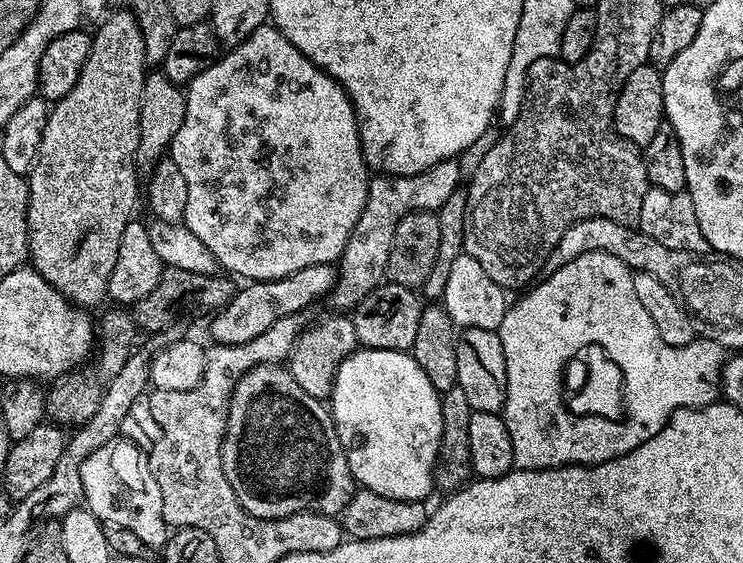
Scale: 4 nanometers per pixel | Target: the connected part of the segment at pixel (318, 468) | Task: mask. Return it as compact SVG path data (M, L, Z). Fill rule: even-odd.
M280 364L251 368L234 386L220 461L240 505L263 520L281 520L296 512L339 517L354 491L331 411L306 394Z

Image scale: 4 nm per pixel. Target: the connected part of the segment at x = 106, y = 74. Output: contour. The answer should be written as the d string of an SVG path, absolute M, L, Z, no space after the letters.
M112 10L99 21L92 36L92 45L86 66L82 66L82 74L78 74L78 82L74 82L74 90L51 105L46 130L42 138L42 146L36 155L36 161L26 179L28 182L28 255L31 267L36 269L46 282L50 282L64 296L67 296L77 306L105 303L108 295L110 274L114 270L114 262L118 262L118 242L122 242L122 230L134 219L132 212L136 208L136 151L140 137L140 99L142 86L146 75L146 61L144 58L144 35L136 15L127 10Z

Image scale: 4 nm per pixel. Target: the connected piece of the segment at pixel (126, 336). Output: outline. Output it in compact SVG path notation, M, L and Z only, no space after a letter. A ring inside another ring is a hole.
M112 306L109 309L109 312L101 314L100 320L98 316L98 343L95 345L91 359L83 366L69 372L67 376L51 381L47 389L44 397L44 414L53 424L79 426L87 424L90 418L94 418L114 374L118 374L118 370L126 366L126 362L137 347L138 329L131 311L124 306Z

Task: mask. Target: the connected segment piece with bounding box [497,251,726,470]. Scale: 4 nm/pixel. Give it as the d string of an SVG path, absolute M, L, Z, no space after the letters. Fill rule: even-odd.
M591 251L543 277L503 316L497 328L506 355L507 390L502 415L514 446L517 469L565 468L568 464L610 462L654 438L678 409L701 408L717 399L726 349L718 342L703 338L692 340L686 346L670 346L662 342L654 321L635 293L632 273L620 258L605 251ZM590 345L602 345L606 354L619 364L624 382L622 422L605 417L578 416L567 404L562 383L564 368Z

